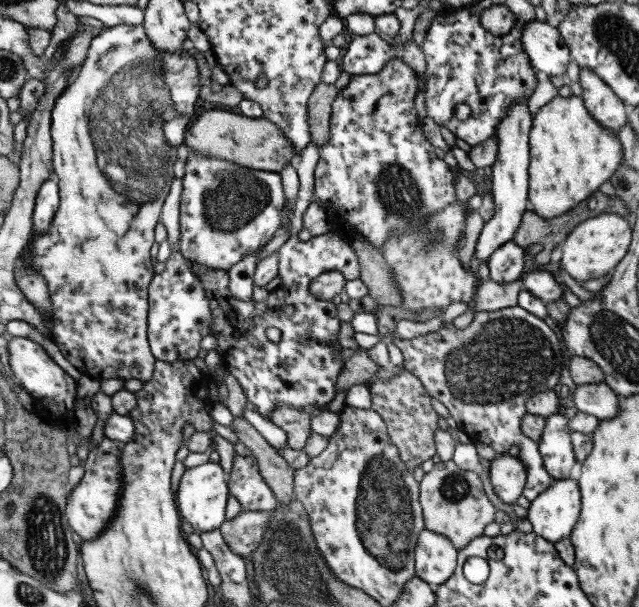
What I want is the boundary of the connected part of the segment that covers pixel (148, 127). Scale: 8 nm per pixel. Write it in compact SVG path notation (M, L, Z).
M118 25L99 29L88 44L86 59L76 70L63 93L54 100L51 109L49 132L51 135L51 165L53 178L57 182L59 202L44 236L36 236L27 242L27 249L23 261L29 263L45 279L48 300L50 300L51 319L53 319L53 335L51 341L58 347L62 357L76 367L81 374L92 380L103 379L138 379L148 381L153 372L156 359L149 350L147 342L147 301L148 283L153 276L152 261L150 261L150 247L153 243L153 231L159 219L160 210L168 193L170 182L175 178L172 174L172 165L177 159L176 148L183 143L185 130L196 116L200 105L198 95L203 80L198 76L198 65L190 55L190 44L185 42L180 51L174 53L158 53L148 41L142 25Z

